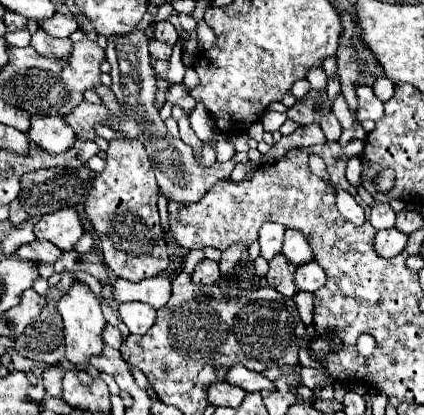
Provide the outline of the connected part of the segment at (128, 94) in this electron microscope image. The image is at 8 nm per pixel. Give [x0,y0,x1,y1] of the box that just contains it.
[105,26,235,204]

